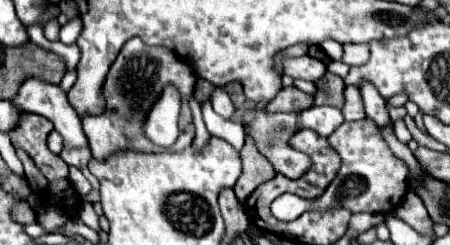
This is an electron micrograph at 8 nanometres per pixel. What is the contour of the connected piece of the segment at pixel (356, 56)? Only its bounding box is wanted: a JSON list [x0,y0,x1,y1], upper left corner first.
[343,43,369,65]

